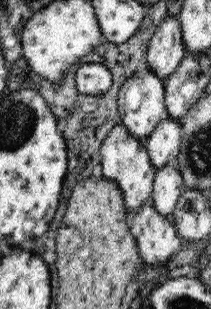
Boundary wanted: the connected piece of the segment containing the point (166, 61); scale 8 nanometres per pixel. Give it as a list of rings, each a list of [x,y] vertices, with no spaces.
[[[177,17],[166,18],[159,24],[153,31],[145,53],[147,68],[166,81],[186,54]]]

